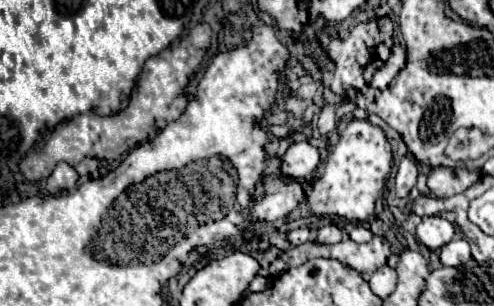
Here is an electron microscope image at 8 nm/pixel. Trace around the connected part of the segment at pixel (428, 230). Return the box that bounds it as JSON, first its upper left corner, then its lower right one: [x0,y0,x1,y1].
[416,217,454,251]

